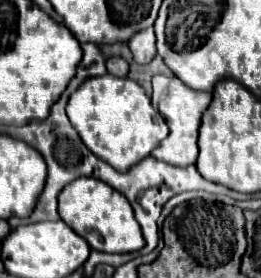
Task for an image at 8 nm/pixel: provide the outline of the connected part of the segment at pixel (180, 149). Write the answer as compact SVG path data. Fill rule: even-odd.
M154 75L152 77L152 105L154 109L158 109L168 127L170 127L170 135L152 151L152 157L170 163L170 165L192 165L196 163L198 157L198 129L200 129L200 117L202 113L208 109L212 95L208 91L194 91L188 85L184 85L178 77L166 77L166 75Z

